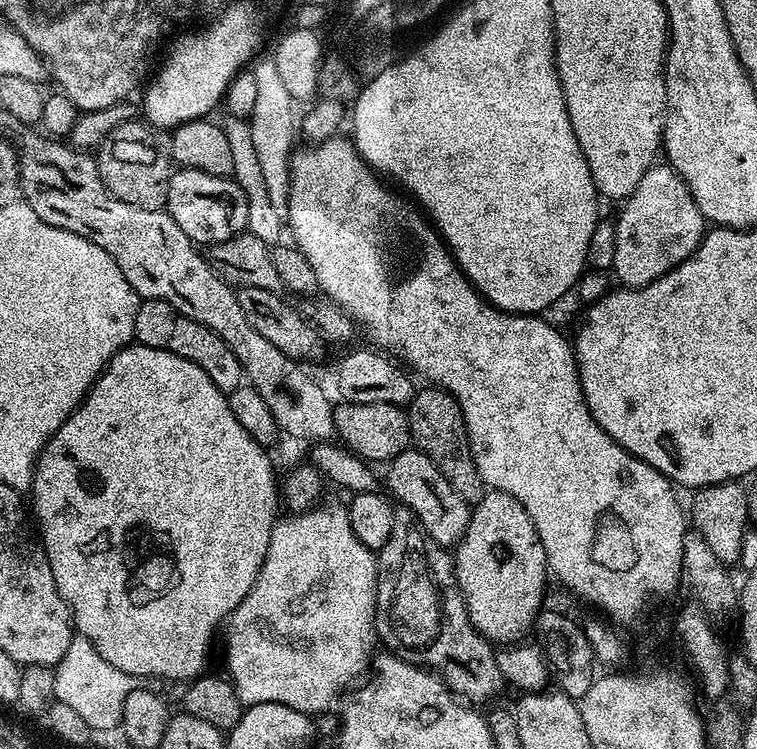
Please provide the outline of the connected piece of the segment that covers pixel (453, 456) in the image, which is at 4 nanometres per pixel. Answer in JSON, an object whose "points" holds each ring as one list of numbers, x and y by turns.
{"points":[[424,386,415,393,406,405,408,425,412,435,412,444,417,452,425,452,438,466,442,478,454,486,454,490,470,506,475,506,484,498,486,485,480,481,478,470,474,466,472,451,468,445,468,431,464,429,462,410,456,399,443,388]]}

